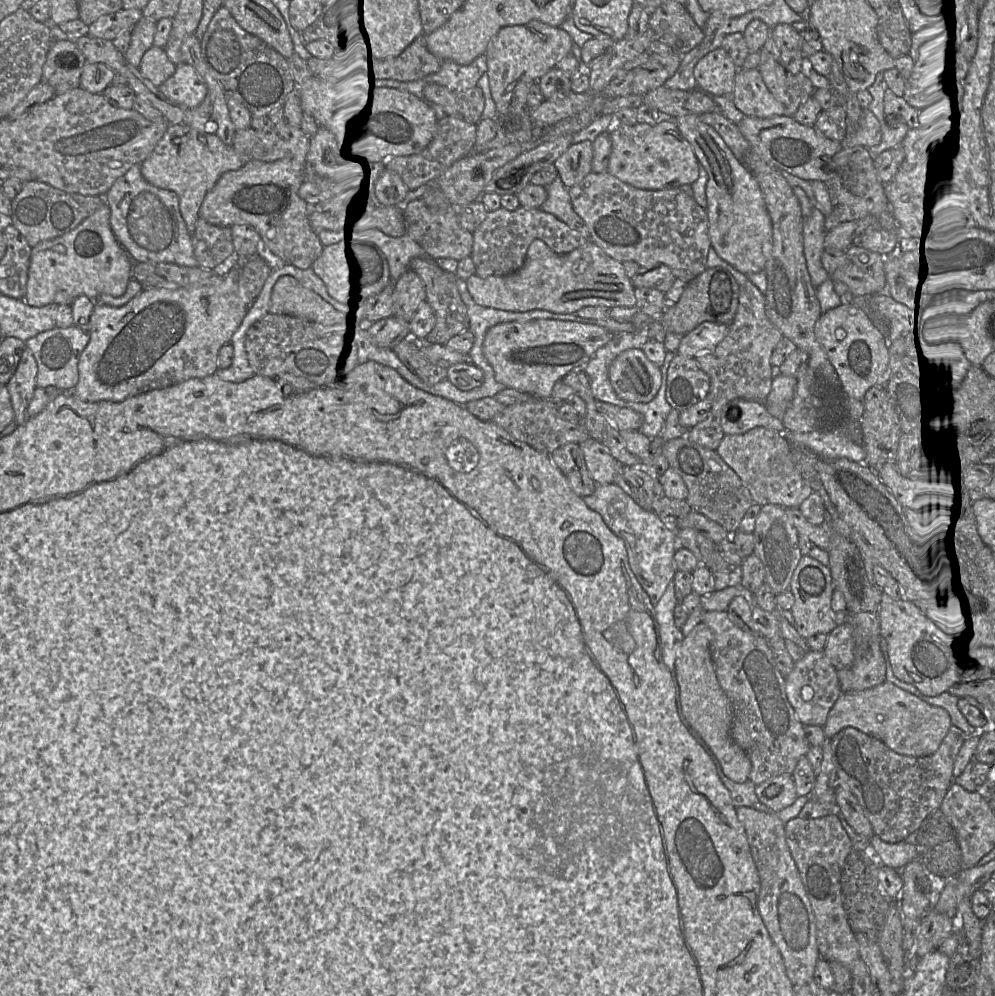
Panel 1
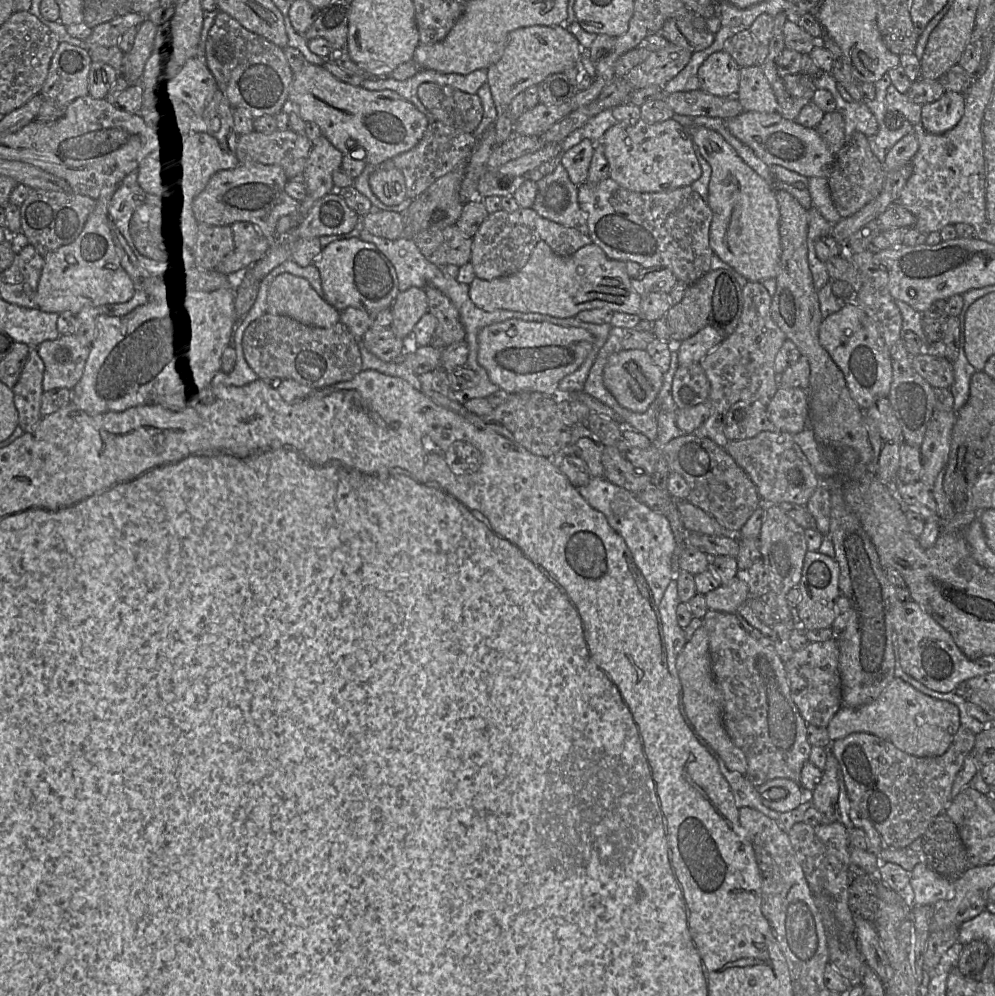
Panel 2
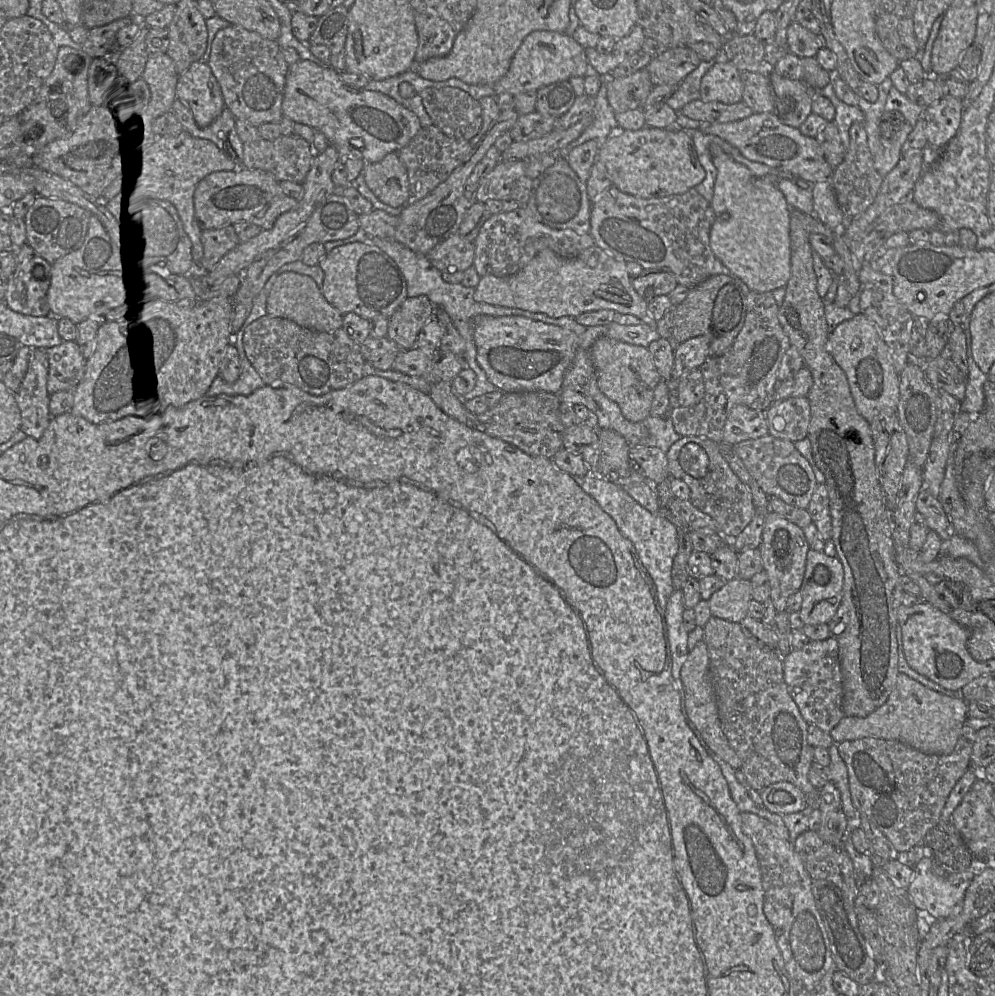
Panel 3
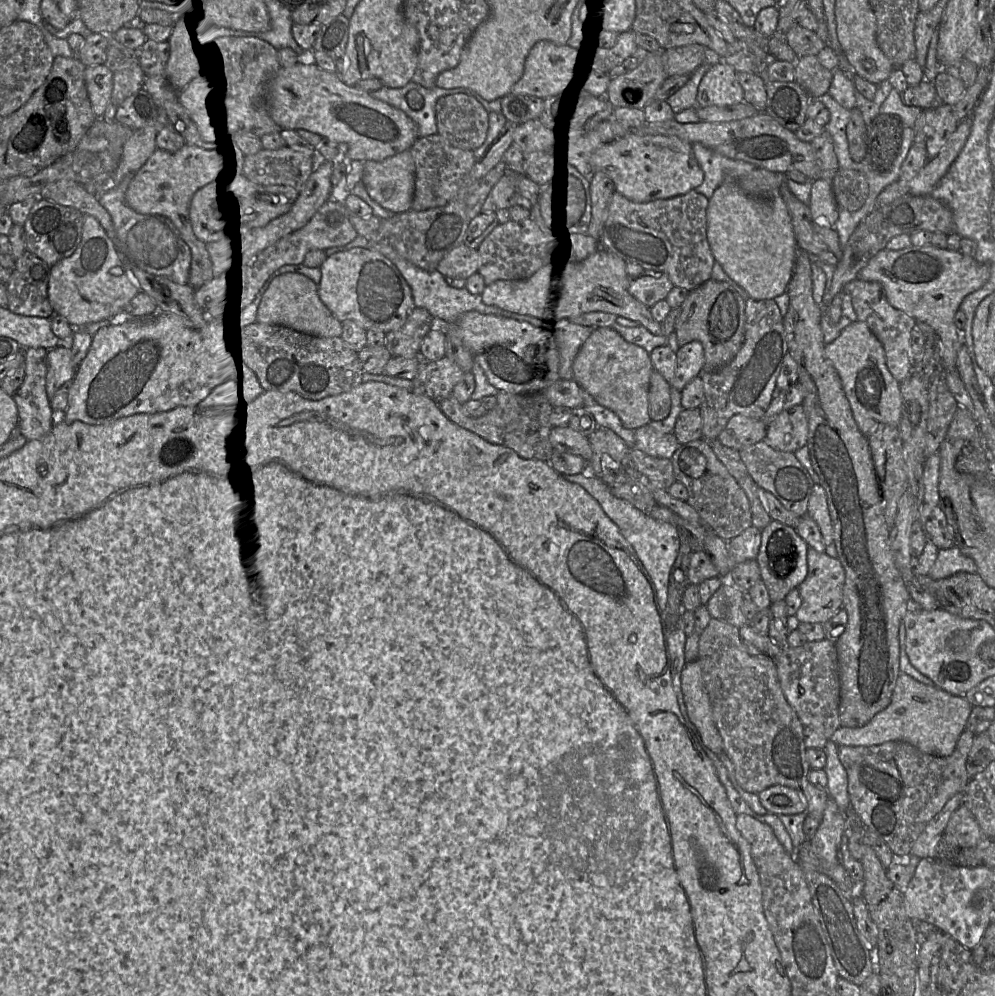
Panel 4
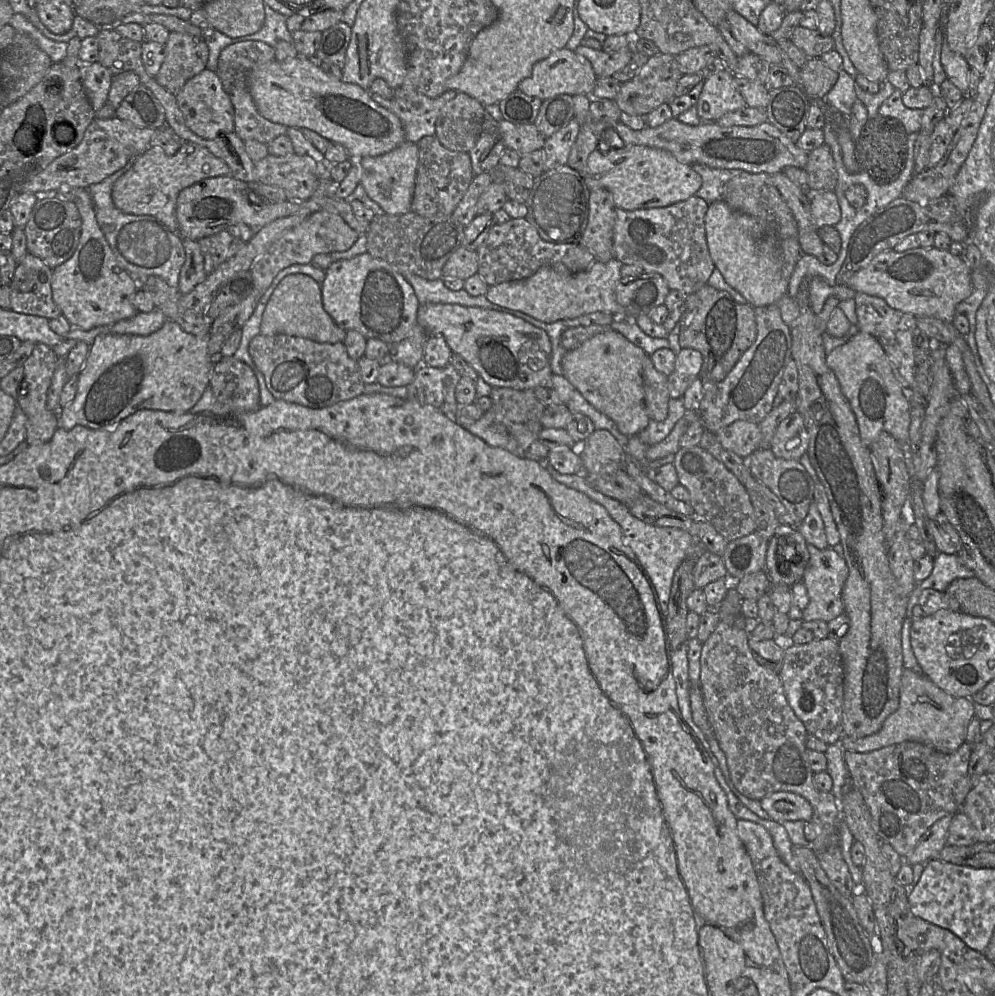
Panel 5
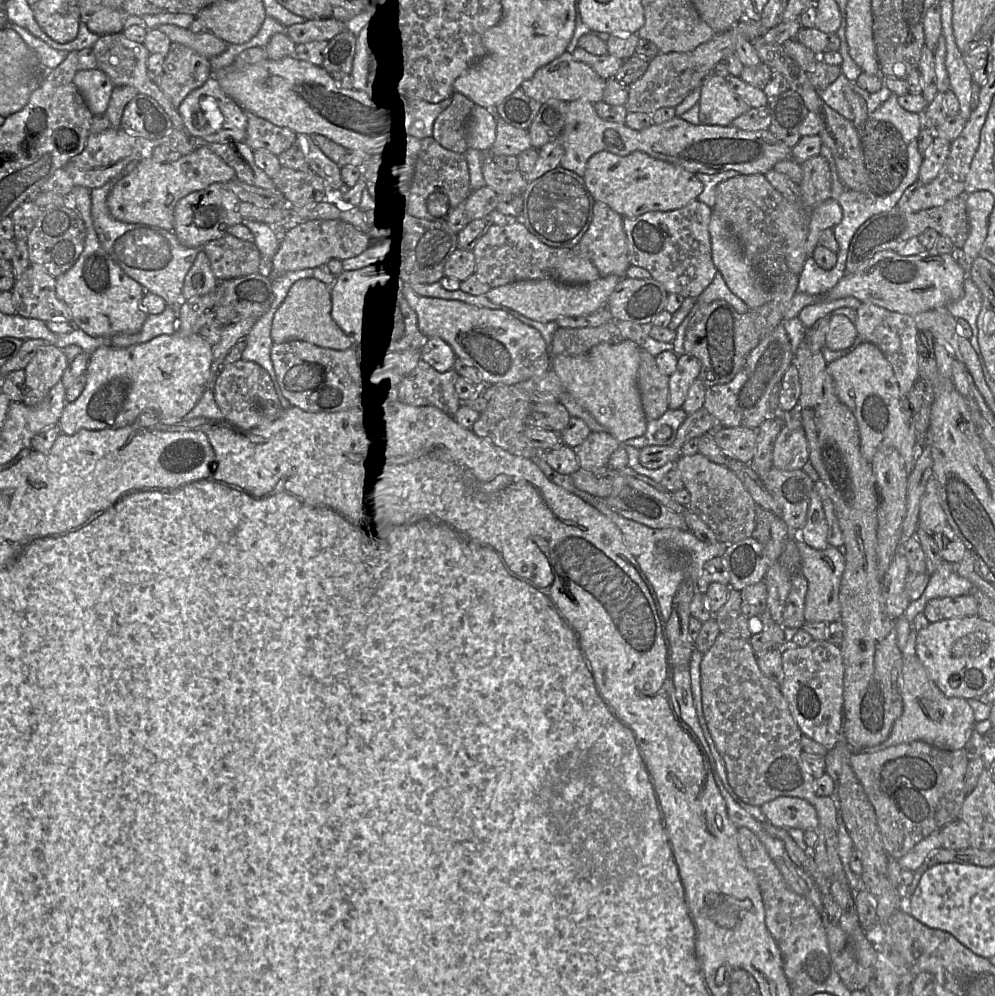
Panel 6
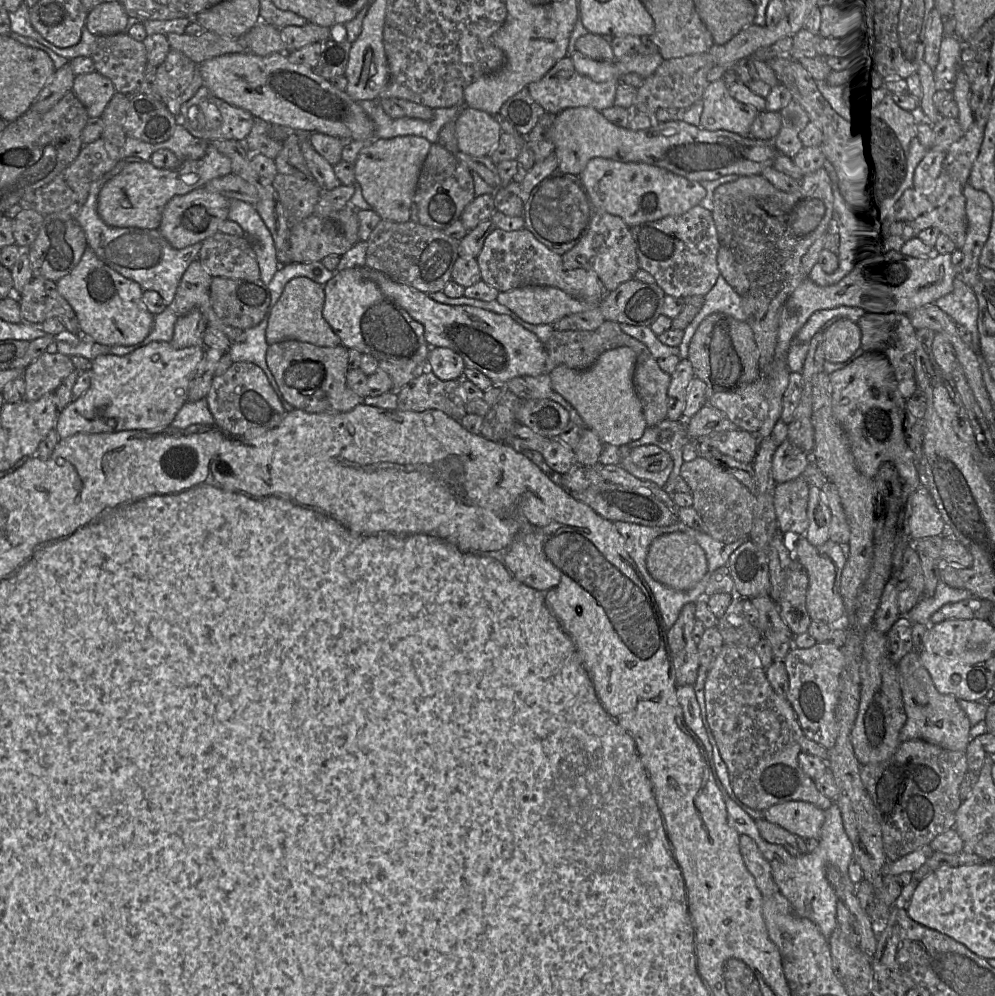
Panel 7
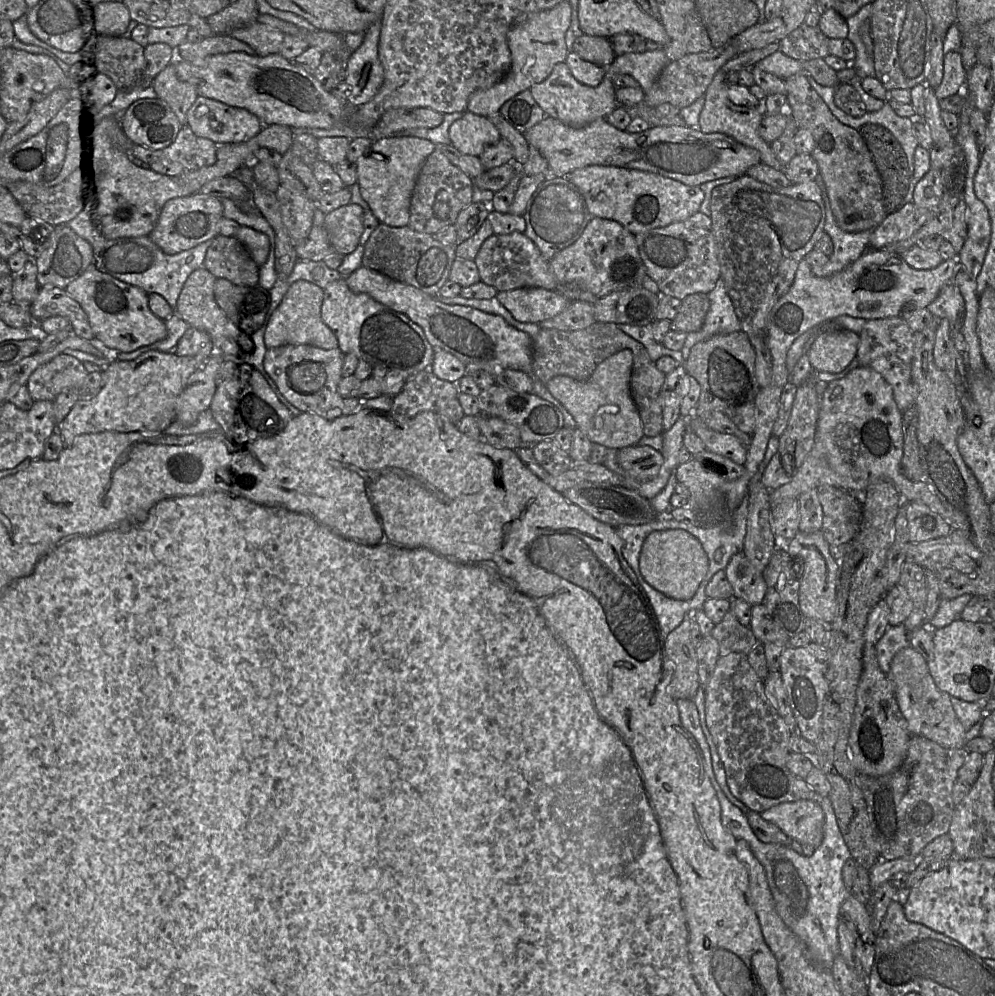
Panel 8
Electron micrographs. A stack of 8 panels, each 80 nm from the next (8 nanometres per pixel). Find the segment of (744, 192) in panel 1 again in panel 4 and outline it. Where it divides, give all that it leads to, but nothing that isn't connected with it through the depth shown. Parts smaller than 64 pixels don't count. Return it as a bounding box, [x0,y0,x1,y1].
[707,180,797,300]

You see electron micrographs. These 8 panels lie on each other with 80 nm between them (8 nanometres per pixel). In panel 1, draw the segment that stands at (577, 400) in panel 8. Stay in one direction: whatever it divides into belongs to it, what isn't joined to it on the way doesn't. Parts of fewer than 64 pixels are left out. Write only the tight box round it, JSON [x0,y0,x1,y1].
[608,349,662,403]

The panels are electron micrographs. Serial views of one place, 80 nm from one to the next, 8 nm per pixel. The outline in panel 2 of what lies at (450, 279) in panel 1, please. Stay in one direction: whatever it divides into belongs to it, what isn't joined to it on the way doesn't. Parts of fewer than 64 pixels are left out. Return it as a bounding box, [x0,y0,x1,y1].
[423,286,466,349]

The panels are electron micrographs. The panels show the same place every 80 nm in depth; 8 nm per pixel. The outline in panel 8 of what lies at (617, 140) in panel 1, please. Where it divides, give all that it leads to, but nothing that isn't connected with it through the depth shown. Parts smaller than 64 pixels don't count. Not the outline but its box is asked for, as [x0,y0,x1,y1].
[565,165,704,234]

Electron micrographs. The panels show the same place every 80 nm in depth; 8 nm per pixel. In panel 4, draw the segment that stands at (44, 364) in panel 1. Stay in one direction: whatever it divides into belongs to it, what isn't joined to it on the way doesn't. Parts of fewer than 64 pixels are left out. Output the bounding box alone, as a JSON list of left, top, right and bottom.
[46,344,77,400]

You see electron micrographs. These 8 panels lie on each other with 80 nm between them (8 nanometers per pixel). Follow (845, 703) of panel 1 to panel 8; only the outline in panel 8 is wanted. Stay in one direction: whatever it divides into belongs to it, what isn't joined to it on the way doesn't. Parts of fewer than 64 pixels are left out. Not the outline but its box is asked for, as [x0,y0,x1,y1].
[890,645,966,749]

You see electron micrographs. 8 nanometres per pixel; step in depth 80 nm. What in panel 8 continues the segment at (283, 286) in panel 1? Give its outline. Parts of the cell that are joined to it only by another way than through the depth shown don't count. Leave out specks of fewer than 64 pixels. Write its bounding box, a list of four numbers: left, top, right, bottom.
[264,280,339,350]

